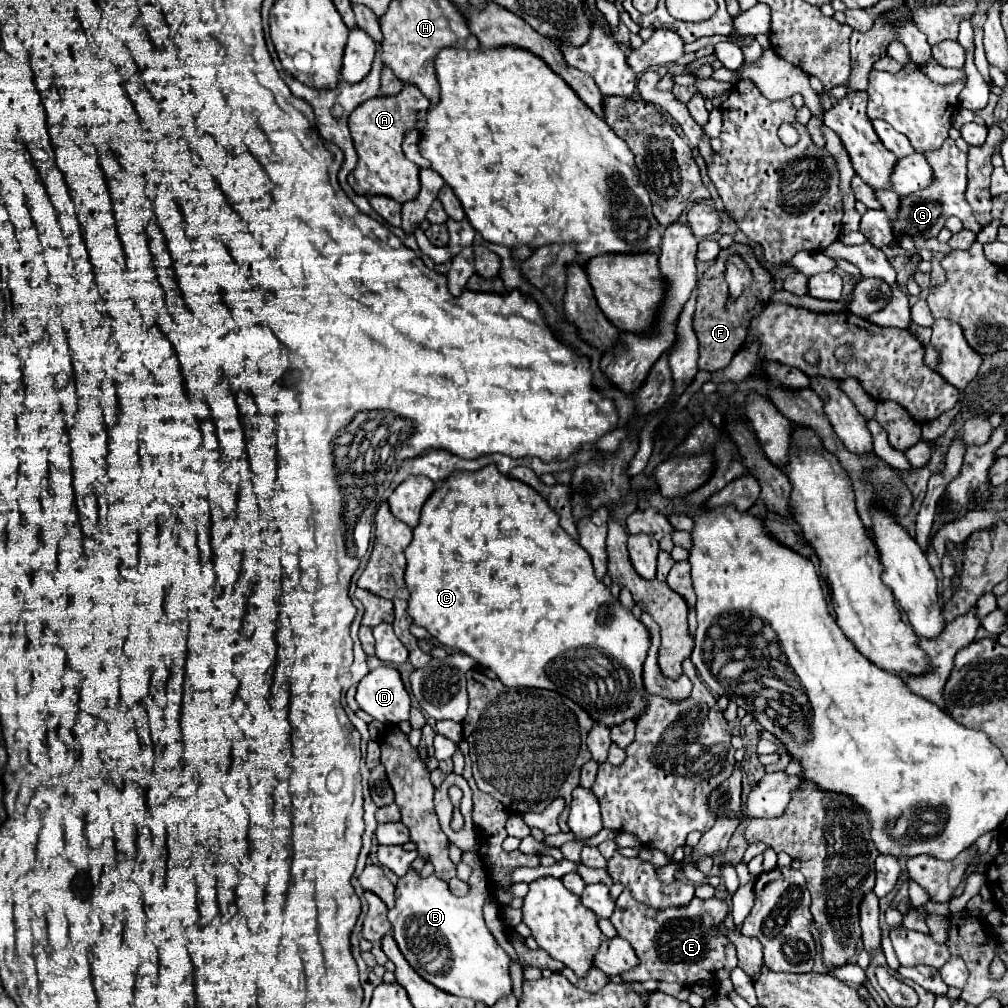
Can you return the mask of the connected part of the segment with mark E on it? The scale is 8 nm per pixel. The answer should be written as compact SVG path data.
M623 890L623 894L617 898L617 910L611 922L617 928L619 936L633 944L641 964L637 966L637 970L629 970L629 974L623 974L621 978L633 982L679 982L683 986L691 986L701 980L721 982L723 972L725 978L729 978L731 970L737 966L735 946L729 942L727 936L713 934L713 928L717 928L727 918L727 914L727 902L717 896L709 900L693 898L687 906L655 910L651 906L645 906L643 902L637 902L631 890Z

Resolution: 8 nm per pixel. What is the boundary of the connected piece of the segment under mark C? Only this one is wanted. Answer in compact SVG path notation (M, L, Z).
M489 464L483 470L477 472L453 472L445 482L439 484L439 488L429 496L429 500L423 506L423 514L419 520L419 526L413 530L413 542L405 550L407 556L407 572L405 582L409 586L411 598L409 598L409 614L417 626L423 626L435 640L439 640L443 646L461 650L469 656L473 656L481 666L491 668L497 678L509 686L509 688L545 688L559 692L567 698L571 698L577 706L581 706L593 722L613 728L623 724L625 720L637 720L645 712L645 686L643 686L643 662L647 658L647 650L651 646L651 632L641 620L635 620L631 610L623 608L619 600L611 594L611 590L595 576L593 564L589 560L587 550L579 546L577 540L573 540L559 524L559 514L553 512L553 508L547 504L545 498L541 498L533 488L527 484L507 478L499 474L499 470Z

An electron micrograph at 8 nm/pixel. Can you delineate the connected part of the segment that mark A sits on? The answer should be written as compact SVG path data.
M405 84L401 94L397 96L379 96L373 102L361 104L349 116L349 130L355 142L355 150L359 154L359 164L349 174L351 188L361 196L387 196L395 202L403 204L415 200L419 194L419 166L409 162L403 154L403 138L409 130L417 126L417 114L421 110L429 110L431 102L417 90L413 84Z

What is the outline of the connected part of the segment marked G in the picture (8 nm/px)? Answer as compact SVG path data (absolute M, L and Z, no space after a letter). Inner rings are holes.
M947 138L941 146L941 150L929 152L925 154L927 162L933 168L933 174L937 178L937 182L931 188L919 190L919 194L911 194L909 198L901 200L901 208L897 212L897 220L893 222L893 230L901 232L901 234L909 234L915 240L927 240L927 238L935 238L939 234L939 230L943 228L945 220L949 216L957 216L963 226L975 234L979 234L983 230L983 226L975 220L971 206L965 200L965 191L967 188L967 153L961 152L955 146L955 140Z

